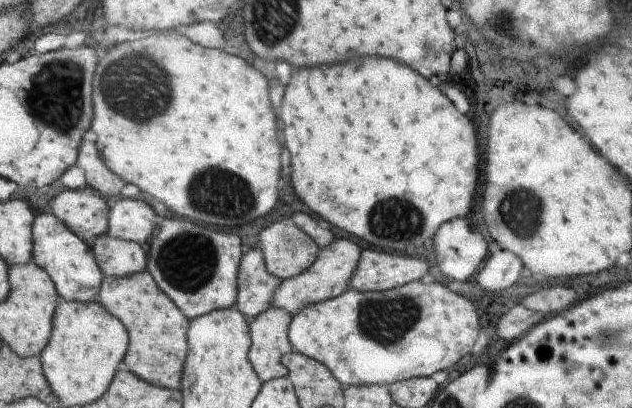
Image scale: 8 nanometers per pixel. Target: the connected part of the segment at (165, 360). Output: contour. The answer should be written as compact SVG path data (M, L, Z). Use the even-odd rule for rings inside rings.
M147 269L125 276L125 278L104 275L101 286L97 290L96 301L113 314L117 320L126 326L128 334L128 350L121 362L122 367L132 372L149 384L179 391L181 386L181 372L185 358L187 358L187 330L190 320L175 306L174 302L162 291Z

